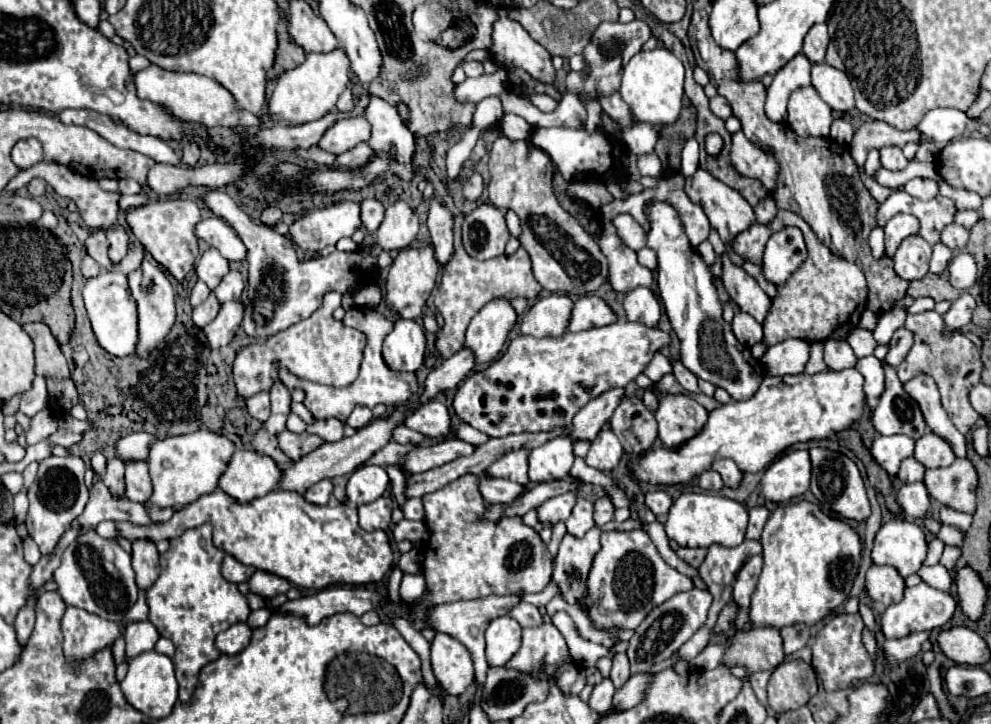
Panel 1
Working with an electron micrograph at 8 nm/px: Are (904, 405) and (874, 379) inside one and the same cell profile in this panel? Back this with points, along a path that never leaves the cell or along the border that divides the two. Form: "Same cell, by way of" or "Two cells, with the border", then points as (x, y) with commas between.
Two cells, with the border (872, 417), (873, 411), (875, 410), (875, 407), (878, 405), (880, 396), (884, 393), (885, 390), (884, 366)

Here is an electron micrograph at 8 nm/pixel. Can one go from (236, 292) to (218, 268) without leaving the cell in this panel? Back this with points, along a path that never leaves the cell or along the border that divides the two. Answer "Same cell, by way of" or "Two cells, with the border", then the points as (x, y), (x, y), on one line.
Two cells, with the border (214, 291), (214, 288), (220, 285), (222, 278), (231, 270)

